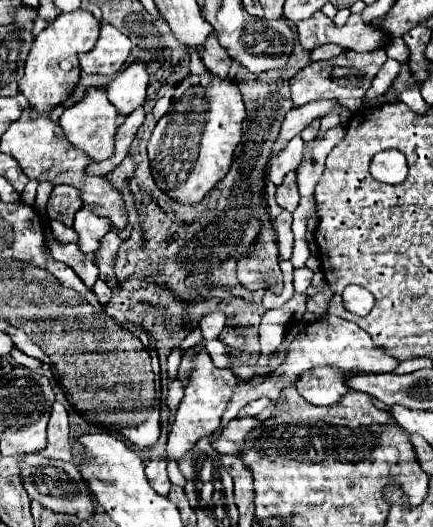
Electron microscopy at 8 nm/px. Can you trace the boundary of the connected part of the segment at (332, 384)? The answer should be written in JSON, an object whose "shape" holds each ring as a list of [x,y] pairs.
{"shape":[[[312,368],[312,372],[304,372],[302,376],[298,376],[296,390],[306,402],[314,406],[332,406],[336,404],[336,400],[340,400],[340,396],[350,392],[344,378],[346,376],[340,368]]]}

